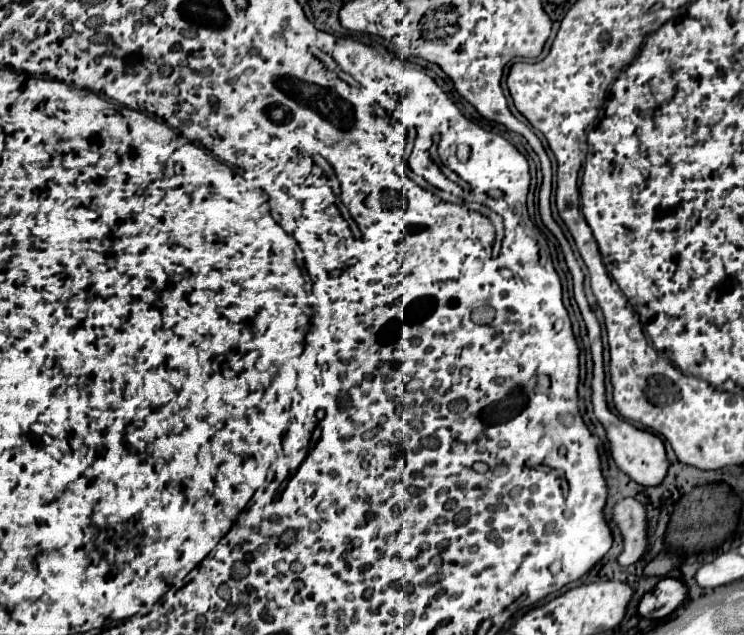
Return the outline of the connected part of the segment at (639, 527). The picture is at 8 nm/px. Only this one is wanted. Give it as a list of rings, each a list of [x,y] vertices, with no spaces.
[[[623,499],[613,505],[611,517],[623,537],[623,551],[617,557],[617,563],[631,565],[641,559],[647,545],[645,507],[635,499]]]

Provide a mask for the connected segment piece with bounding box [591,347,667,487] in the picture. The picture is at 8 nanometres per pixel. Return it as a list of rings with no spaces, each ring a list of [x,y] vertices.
[[[591,347],[591,357],[593,357],[593,381],[591,381],[591,403],[593,403],[593,413],[597,421],[603,425],[607,441],[609,441],[609,453],[615,461],[615,465],[629,475],[633,481],[639,485],[659,485],[667,473],[667,457],[665,457],[665,445],[663,441],[649,431],[641,431],[627,423],[625,419],[609,413],[607,401],[605,401],[605,373],[603,373],[603,347]]]

